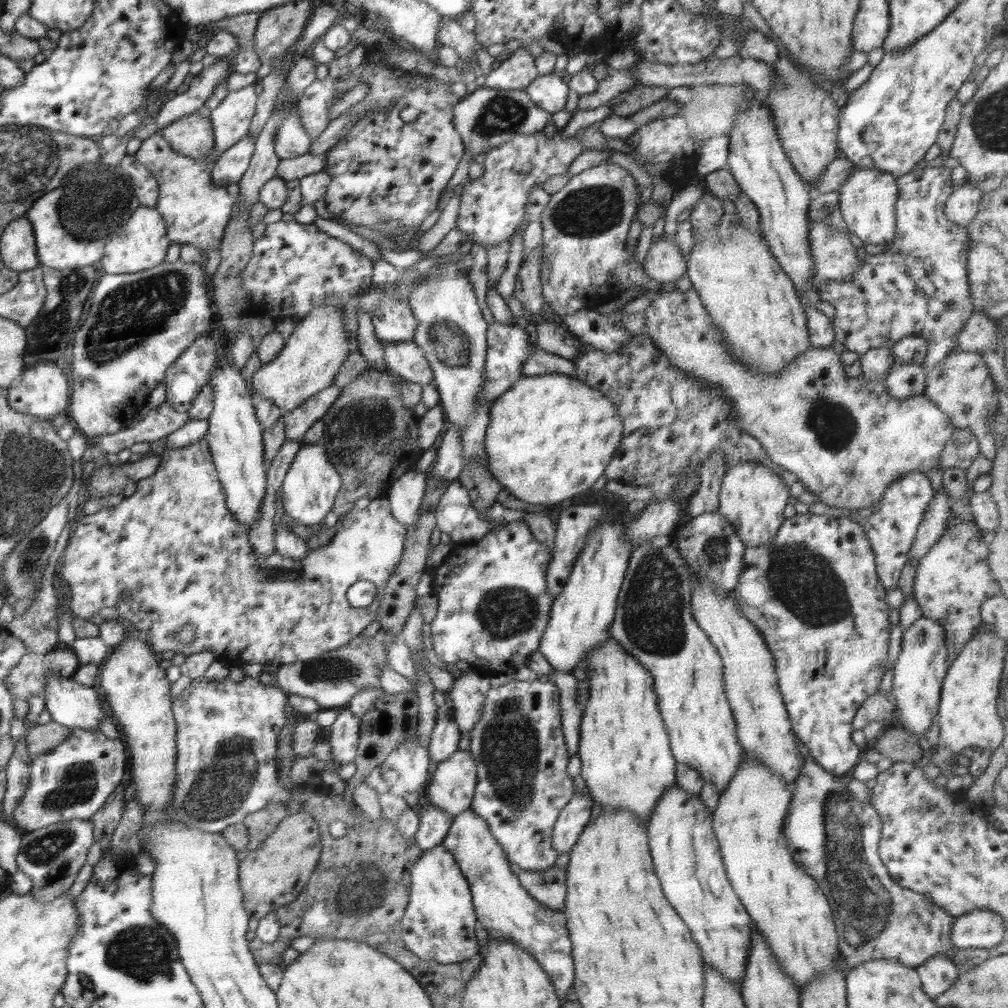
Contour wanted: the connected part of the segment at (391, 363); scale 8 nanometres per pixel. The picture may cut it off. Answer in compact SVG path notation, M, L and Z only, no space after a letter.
M379 340L384 348L384 369L402 379L415 382L420 386L430 385L434 380L432 368L424 358L424 352L410 341L389 343Z

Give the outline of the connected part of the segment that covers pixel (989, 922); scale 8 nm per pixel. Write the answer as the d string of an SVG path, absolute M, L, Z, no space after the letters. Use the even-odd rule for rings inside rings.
M974 910L953 919L950 941L954 950L960 948L984 948L990 950L1003 942L1006 922L998 914L988 910Z

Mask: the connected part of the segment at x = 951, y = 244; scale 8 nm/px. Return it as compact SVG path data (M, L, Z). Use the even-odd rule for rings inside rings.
M944 165L938 167L925 166L923 169L915 168L912 172L904 174L897 178L897 201L896 201L896 232L894 240L890 246L886 247L886 251L880 256L869 255L865 263L862 264L862 268L856 271L855 275L851 275L850 278L842 281L827 280L821 284L818 284L818 294L820 294L821 300L826 300L833 304L836 309L835 318L833 320L834 333L836 333L835 340L841 342L846 349L857 352L860 355L864 352L868 352L870 349L875 348L889 348L893 346L908 335L918 335L926 339L929 344L927 350L927 357L923 362L923 366L928 370L934 368L937 364L940 364L940 360L944 360L946 356L950 356L956 350L956 340L960 334L960 330L964 328L964 324L970 316L974 315L974 303L972 303L972 296L970 296L970 285L968 284L968 269L967 269L967 252L970 248L970 239L968 238L968 229L966 225L959 225L946 217L944 213L944 206L948 198L954 192L954 181L952 181L952 168L948 168Z

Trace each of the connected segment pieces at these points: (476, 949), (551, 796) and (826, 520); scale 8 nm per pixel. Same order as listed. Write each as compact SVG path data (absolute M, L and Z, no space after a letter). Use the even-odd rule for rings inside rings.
M442 843L423 851L411 869L411 894L409 904L401 917L401 940L406 948L422 960L435 960L440 964L464 963L480 952L480 946L475 936L477 916L473 908L473 899L468 882L462 875L454 855L448 852Z
M513 679L486 693L482 715L469 732L469 751L475 758L477 768L477 783L471 809L486 819L490 832L504 849L509 863L518 865L522 870L539 872L556 865L558 854L552 848L552 829L560 811L575 794L573 779L567 772L569 754L561 724L562 701L555 682Z
M807 512L796 513L786 518L778 528L776 535L770 539L768 545L746 545L744 551L744 567L740 571L740 579L734 587L733 593L736 598L736 606L742 615L756 625L756 628L768 645L775 660L775 672L778 675L778 686L785 702L785 707L791 722L793 734L806 744L810 749L812 759L825 771L830 771L843 779L850 778L850 772L856 766L860 758L860 750L852 741L852 720L860 705L872 694L879 690L882 677L885 674L885 666L888 662L888 648L890 648L890 607L886 604L886 587L882 586L878 573L876 573L876 557L872 551L872 543L868 541L863 526L854 522L851 517L831 517Z

